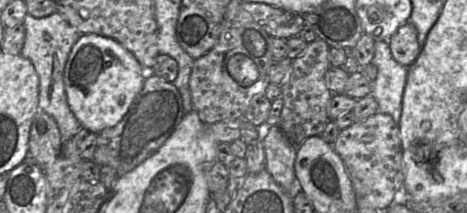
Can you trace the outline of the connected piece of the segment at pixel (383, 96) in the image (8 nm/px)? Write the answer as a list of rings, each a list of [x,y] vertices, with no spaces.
[[[375,41],[372,62],[378,71],[371,95],[378,103],[378,111],[390,115],[398,125],[402,114],[402,100],[408,68],[394,60],[387,41]]]

